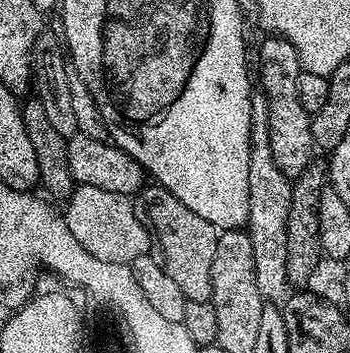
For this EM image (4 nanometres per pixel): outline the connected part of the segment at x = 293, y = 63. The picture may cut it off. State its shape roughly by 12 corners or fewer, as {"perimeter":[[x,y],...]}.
{"perimeter":[[292,41],[258,47],[272,157],[297,177],[316,155]]}

